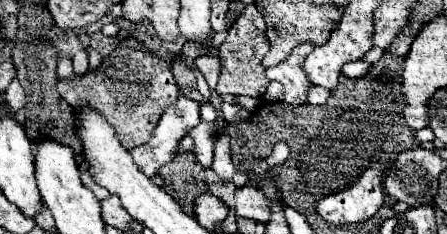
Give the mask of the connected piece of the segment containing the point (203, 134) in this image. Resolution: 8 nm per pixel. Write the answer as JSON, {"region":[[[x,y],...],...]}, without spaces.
{"region":[[[201,121],[195,129],[189,131],[189,135],[195,139],[195,155],[203,169],[211,167],[213,163],[213,135],[215,135],[215,123]]]}

